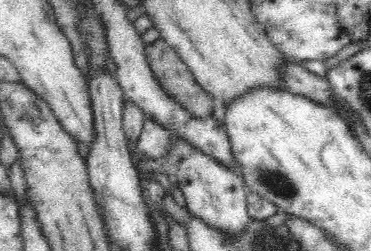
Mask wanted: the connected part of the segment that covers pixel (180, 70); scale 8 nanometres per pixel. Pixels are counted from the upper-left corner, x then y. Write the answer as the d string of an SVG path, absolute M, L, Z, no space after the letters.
M157 39L144 46L144 52L155 78L173 100L177 100L195 118L212 115L215 99L198 85L185 62L170 45Z

